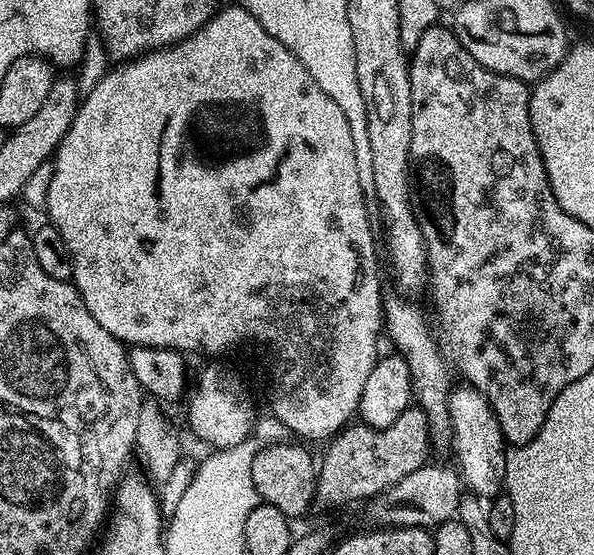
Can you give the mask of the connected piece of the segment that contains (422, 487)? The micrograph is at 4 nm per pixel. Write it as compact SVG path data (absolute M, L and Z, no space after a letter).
M432 466L419 467L414 473L410 473L410 477L404 477L398 485L386 489L371 500L367 507L369 517L376 522L373 524L384 529L389 527L435 529L438 525L457 518L462 498L462 480L451 466L450 468Z

